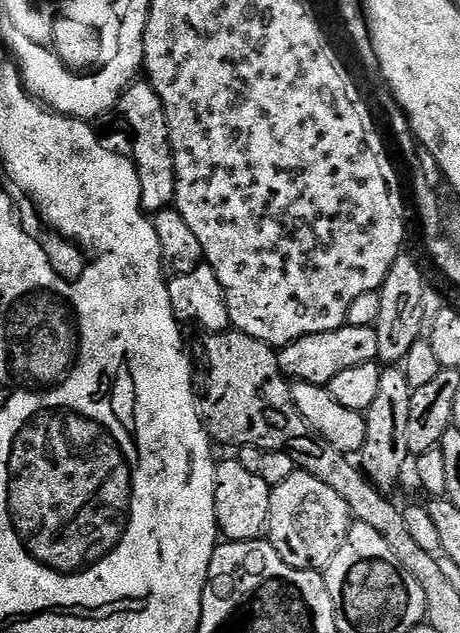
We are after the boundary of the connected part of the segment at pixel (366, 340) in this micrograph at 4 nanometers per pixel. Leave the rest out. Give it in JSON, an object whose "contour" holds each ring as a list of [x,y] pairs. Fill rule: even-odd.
{"contour":[[[347,324],[340,330],[332,330],[328,334],[308,334],[287,348],[278,352],[278,365],[284,375],[291,381],[300,384],[320,384],[328,386],[336,374],[348,370],[351,366],[364,366],[378,360],[376,350],[376,330],[368,326],[352,326]]]}

